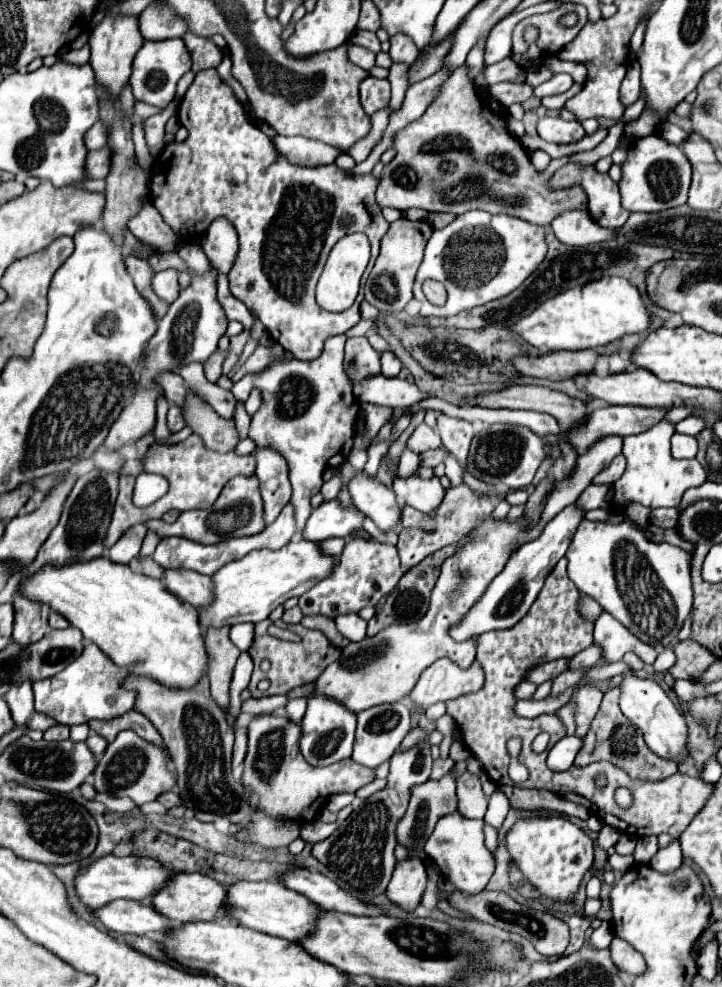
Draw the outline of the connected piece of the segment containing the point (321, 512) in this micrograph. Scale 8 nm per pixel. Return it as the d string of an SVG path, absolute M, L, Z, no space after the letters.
M338 500L322 502L308 518L302 530L302 538L312 542L322 542L334 536L346 538L354 530L362 528L362 518L364 514L360 514L358 510L340 508Z

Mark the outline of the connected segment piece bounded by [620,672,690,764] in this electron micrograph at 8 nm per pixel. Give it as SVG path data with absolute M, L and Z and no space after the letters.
M624 672L624 680L620 682L622 696L620 696L620 708L644 734L644 740L648 748L664 758L674 760L676 764L682 764L690 752L688 752L688 724L684 714L678 712L674 702L668 698L668 694L658 686L654 680L640 680L632 676L632 672Z

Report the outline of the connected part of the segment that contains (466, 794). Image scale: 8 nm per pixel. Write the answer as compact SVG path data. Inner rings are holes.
M464 772L456 780L458 786L458 812L462 812L466 818L484 818L488 800L482 794L480 778L472 772Z

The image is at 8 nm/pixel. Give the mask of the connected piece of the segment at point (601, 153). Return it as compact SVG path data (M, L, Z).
M462 66L440 86L440 92L422 118L396 134L396 156L384 166L376 200L382 208L390 206L402 212L408 208L422 208L428 212L464 214L478 208L490 214L506 212L532 224L550 226L554 216L562 210L588 210L587 196L582 188L570 186L552 190L548 186L554 172L568 162L592 166L596 160L610 156L620 142L622 130L624 126L620 124L608 128L608 136L594 150L552 160L548 170L540 174L534 170L520 140L508 132L506 120L480 102L476 86L468 80L466 66Z

